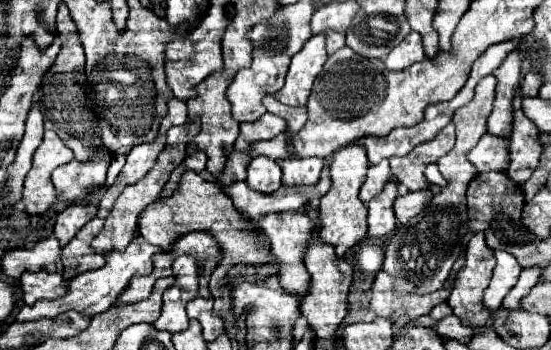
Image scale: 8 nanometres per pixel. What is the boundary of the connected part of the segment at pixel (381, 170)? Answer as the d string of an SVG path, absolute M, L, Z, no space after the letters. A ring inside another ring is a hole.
M382 160L376 166L370 166L368 174L366 174L366 180L364 180L362 188L360 188L360 200L362 202L372 200L384 188L384 184L390 180L390 174L392 172L388 168L388 160Z

